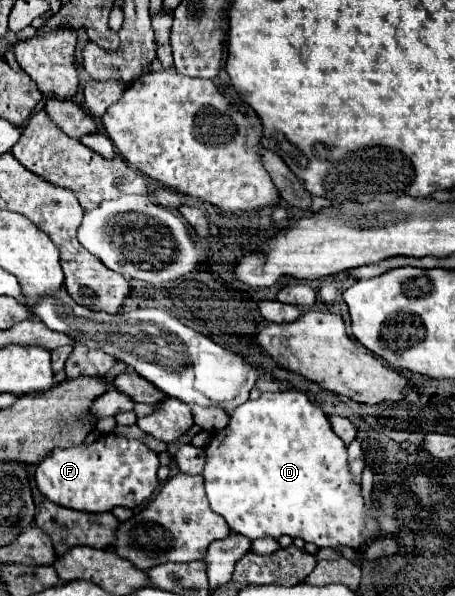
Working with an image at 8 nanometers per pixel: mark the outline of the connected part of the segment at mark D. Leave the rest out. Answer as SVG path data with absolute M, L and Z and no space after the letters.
M288 389L288 391L276 391L276 393L262 393L260 399L252 401L248 399L246 403L238 405L230 417L230 425L226 429L222 429L220 433L216 433L208 445L208 463L204 467L204 479L206 479L206 493L208 493L208 501L214 513L222 515L224 521L228 523L228 527L234 533L246 535L248 539L258 539L258 537L282 537L282 535L290 535L292 539L300 537L306 543L314 543L318 547L350 547L350 549L360 549L364 543L372 543L376 539L382 537L392 537L400 531L400 521L396 519L396 507L392 507L392 499L386 497L378 497L370 503L364 501L362 491L360 491L360 483L354 481L350 467L348 467L348 451L344 441L332 431L328 417L324 415L324 411L320 407L314 407L312 401L308 399L308 395L304 391L298 389Z

